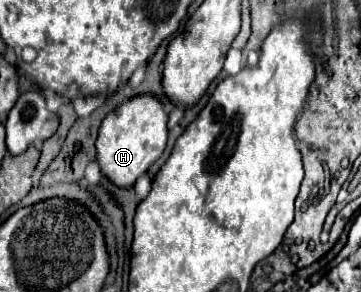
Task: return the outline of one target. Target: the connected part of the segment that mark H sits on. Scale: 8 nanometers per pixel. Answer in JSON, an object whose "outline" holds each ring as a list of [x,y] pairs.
{"outline":[[[151,92],[137,94],[119,104],[113,112],[109,112],[101,122],[97,136],[97,162],[103,174],[111,178],[117,186],[133,186],[135,180],[163,154],[169,132],[167,122],[169,114],[165,112],[163,102]]]}

